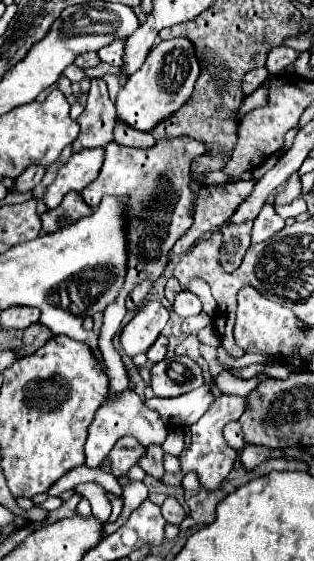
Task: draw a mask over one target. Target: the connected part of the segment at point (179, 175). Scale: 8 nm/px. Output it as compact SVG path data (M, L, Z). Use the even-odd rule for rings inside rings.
M173 138L173 140L159 140L153 148L139 150L139 148L127 148L115 142L109 142L105 146L105 160L101 166L99 176L81 190L83 202L89 204L93 210L101 204L101 198L107 194L113 196L125 196L127 198L127 242L129 242L129 254L127 254L127 274L125 284L119 290L119 296L115 302L109 304L105 310L101 334L99 334L99 350L103 354L105 366L109 374L109 394L115 398L121 390L127 388L129 378L127 370L121 362L119 352L113 346L113 336L121 326L121 320L125 316L125 298L127 294L143 280L155 282L169 262L169 252L175 246L175 242L191 228L193 224L193 190L189 186L189 164L193 158L207 154L207 146L195 138Z

